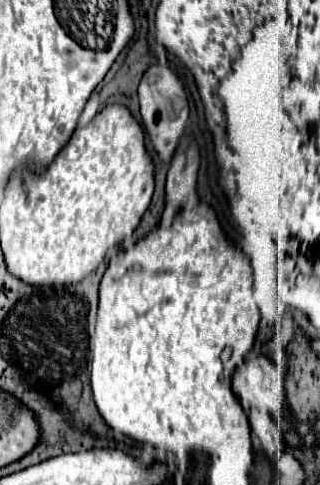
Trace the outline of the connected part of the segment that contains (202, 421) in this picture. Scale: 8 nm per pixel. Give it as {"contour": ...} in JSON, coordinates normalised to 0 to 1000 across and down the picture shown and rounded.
{"contour":[[[622,416],[603,433],[559,433],[541,445],[541,462],[528,470],[509,470],[503,462],[491,462],[459,487],[441,487],[409,511],[397,515],[372,515],[322,573],[316,573],[316,594],[309,594],[309,652],[303,652],[303,713],[309,713],[309,746],[303,746],[303,771],[284,771],[284,796],[291,796],[291,816],[297,816],[297,833],[316,849],[316,858],[328,862],[328,870],[428,907],[428,911],[459,911],[478,915],[484,924],[516,924],[534,948],[553,948],[559,940],[578,936],[616,936],[616,940],[697,940],[709,932],[741,932],[753,940],[791,940],[784,936],[784,907],[778,907],[778,887],[766,887],[766,870],[772,870],[772,854],[759,849],[747,821],[728,812],[722,800],[722,775],[728,763],[747,755],[747,742],[766,738],[766,730],[784,722],[791,701],[797,701],[797,685],[803,685],[803,668],[809,668],[809,639],[791,623],[791,553],[784,553],[784,536],[772,524],[759,524],[722,495],[709,495],[672,437],[659,425]]]}

